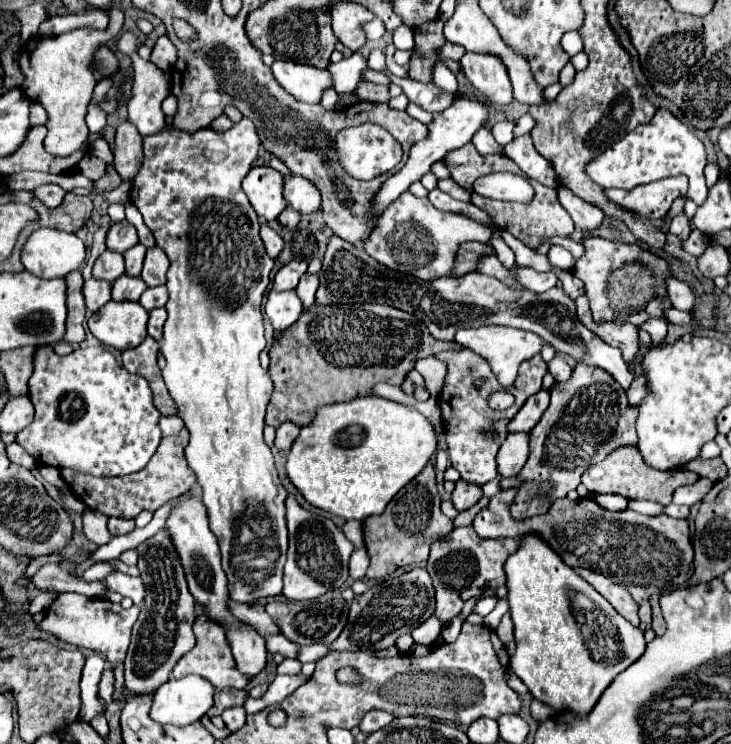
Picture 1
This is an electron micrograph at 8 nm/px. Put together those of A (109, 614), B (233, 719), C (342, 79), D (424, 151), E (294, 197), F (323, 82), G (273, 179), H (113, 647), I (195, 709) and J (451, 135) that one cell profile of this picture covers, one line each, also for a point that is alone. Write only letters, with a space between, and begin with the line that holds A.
A H
B
C
D J
E
F
G
I

